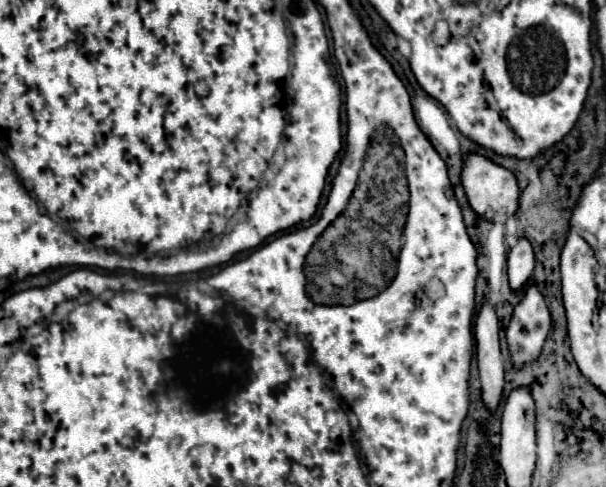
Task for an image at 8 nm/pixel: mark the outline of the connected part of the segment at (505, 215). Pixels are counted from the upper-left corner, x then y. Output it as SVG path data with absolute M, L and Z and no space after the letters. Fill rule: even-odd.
M469 155L463 163L461 179L463 179L463 187L465 187L465 193L467 193L471 207L481 217L485 217L491 223L497 223L497 221L503 223L503 221L507 221L509 217L515 215L517 203L519 203L519 187L517 187L517 179L511 171L499 167L497 163L489 161L487 157Z

